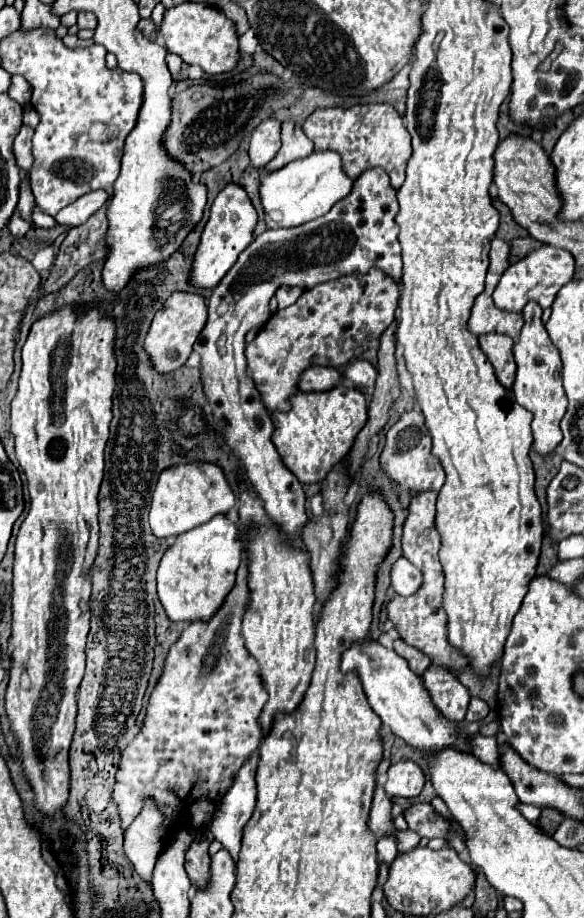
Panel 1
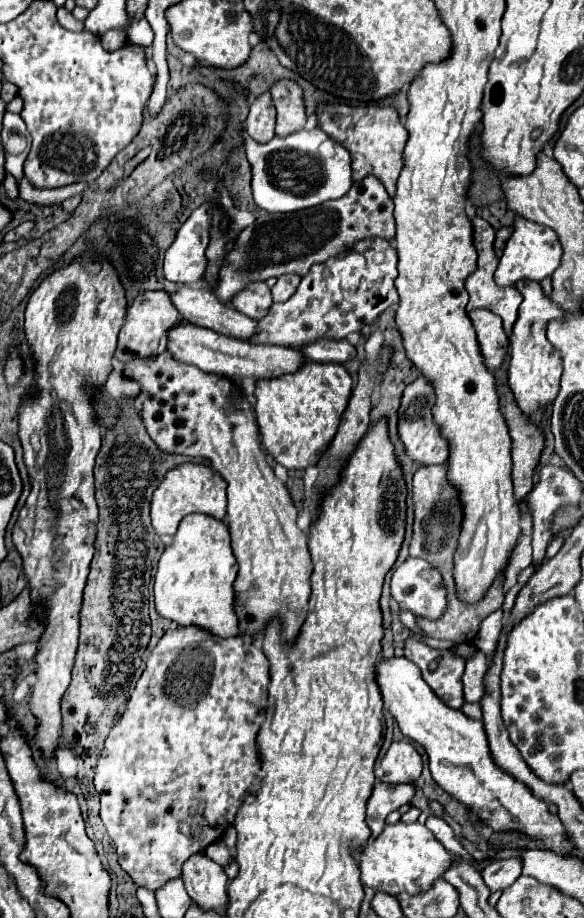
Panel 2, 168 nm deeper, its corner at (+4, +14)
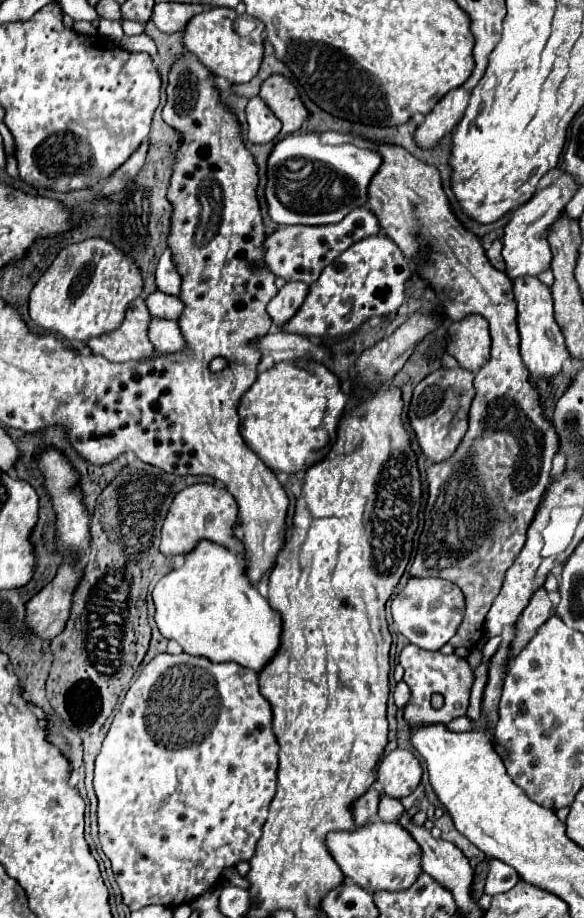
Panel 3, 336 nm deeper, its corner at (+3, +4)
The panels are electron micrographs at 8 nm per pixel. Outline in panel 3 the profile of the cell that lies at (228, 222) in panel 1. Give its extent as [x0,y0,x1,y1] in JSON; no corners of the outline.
[156,248,182,296]

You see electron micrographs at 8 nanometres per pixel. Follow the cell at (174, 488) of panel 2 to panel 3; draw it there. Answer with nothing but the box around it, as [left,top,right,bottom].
[160,484,244,554]

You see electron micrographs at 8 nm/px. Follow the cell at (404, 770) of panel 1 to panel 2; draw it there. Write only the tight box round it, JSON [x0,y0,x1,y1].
[375,740,421,784]

